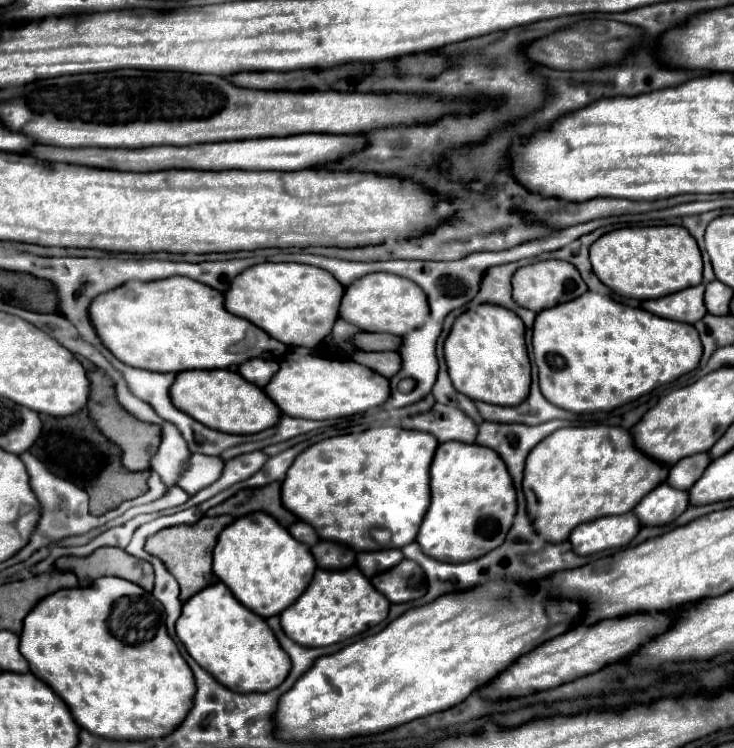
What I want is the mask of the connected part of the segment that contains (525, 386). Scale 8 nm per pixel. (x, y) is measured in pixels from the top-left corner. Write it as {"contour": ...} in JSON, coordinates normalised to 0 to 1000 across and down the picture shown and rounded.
{"contour":[[[655,405],[631,416],[620,426],[614,445],[606,453],[606,483],[617,517],[642,533],[666,536],[672,541],[707,541],[710,536],[715,536],[715,525],[721,525],[723,485],[715,461],[715,434],[699,416],[683,408]]]}

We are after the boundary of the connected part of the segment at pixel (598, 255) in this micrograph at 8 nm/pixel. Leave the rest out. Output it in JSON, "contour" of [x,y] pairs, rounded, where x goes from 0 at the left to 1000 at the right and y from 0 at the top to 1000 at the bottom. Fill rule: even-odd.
{"contour":[[[854,303],[824,311],[805,328],[811,368],[843,394],[895,400],[955,378],[958,349],[950,322],[933,303]]]}

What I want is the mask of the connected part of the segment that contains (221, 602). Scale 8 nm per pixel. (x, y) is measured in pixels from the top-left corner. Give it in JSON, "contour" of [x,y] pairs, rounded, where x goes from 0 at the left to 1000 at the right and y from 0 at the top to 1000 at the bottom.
{"contour":[[[296,777],[296,779],[290,779],[279,787],[274,787],[257,803],[252,803],[249,820],[241,828],[241,852],[252,862],[255,873],[277,894],[290,900],[290,905],[296,905],[296,910],[301,910],[304,916],[309,916],[317,924],[328,924],[328,926],[369,924],[369,921],[380,918],[388,910],[388,905],[394,902],[394,894],[396,894],[396,881],[383,868],[383,862],[375,854],[375,849],[372,849],[369,838],[364,836],[364,830],[358,825],[353,825],[350,820],[339,817],[334,809],[328,809],[304,777]]]}

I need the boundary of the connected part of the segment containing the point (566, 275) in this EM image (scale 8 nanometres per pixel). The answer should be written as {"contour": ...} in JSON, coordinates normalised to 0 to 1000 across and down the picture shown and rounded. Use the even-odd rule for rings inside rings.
{"contour":[[[762,346],[723,352],[718,357],[704,360],[704,365],[699,368],[699,400],[710,410],[718,410],[718,413],[723,413],[729,418],[734,418],[740,413],[748,413],[748,410],[756,410],[756,408],[762,408],[767,402],[781,402],[797,389],[800,389],[800,381],[792,373],[789,362],[778,352],[762,349]]]}

